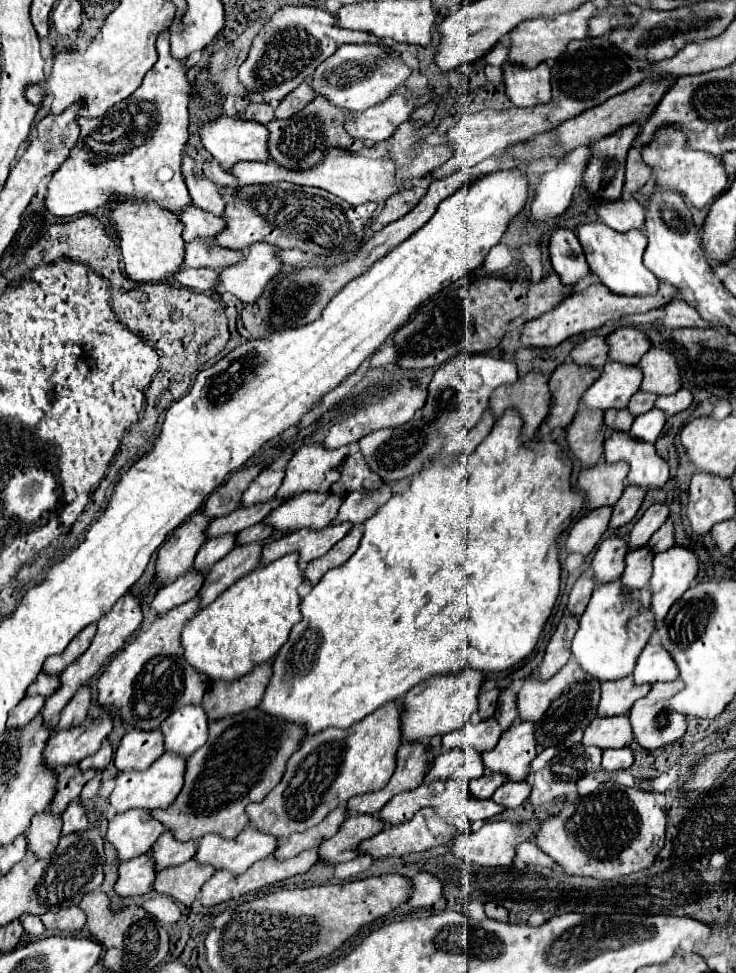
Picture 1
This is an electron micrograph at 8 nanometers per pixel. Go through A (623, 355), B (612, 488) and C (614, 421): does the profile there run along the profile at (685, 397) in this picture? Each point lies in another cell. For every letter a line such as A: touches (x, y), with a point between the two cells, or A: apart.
A: apart
B: apart
C: apart

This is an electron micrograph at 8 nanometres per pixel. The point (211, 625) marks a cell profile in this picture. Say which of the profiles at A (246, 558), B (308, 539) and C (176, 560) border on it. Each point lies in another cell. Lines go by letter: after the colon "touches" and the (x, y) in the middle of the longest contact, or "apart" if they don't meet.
A: touches (229, 587)
B: touches (281, 557)
C: apart

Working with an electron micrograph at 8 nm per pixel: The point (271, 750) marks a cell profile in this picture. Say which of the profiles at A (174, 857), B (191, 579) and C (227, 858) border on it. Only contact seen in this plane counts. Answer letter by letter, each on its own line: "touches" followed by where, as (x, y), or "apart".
A: touches (178, 839)
B: apart
C: touches (222, 835)

